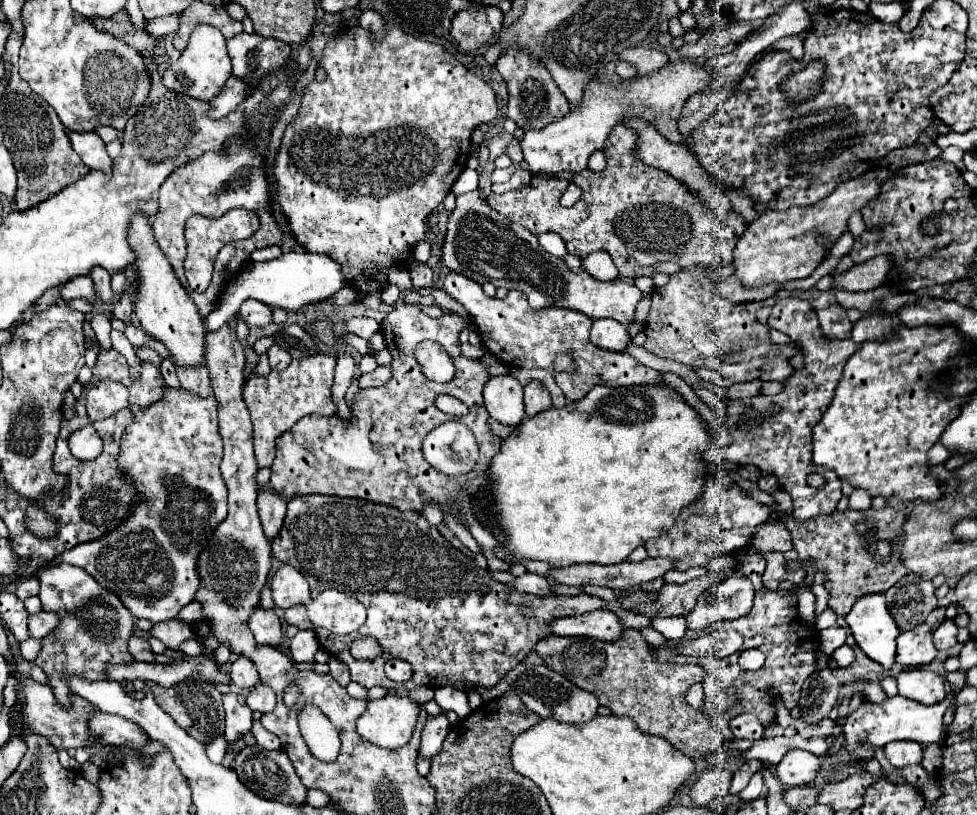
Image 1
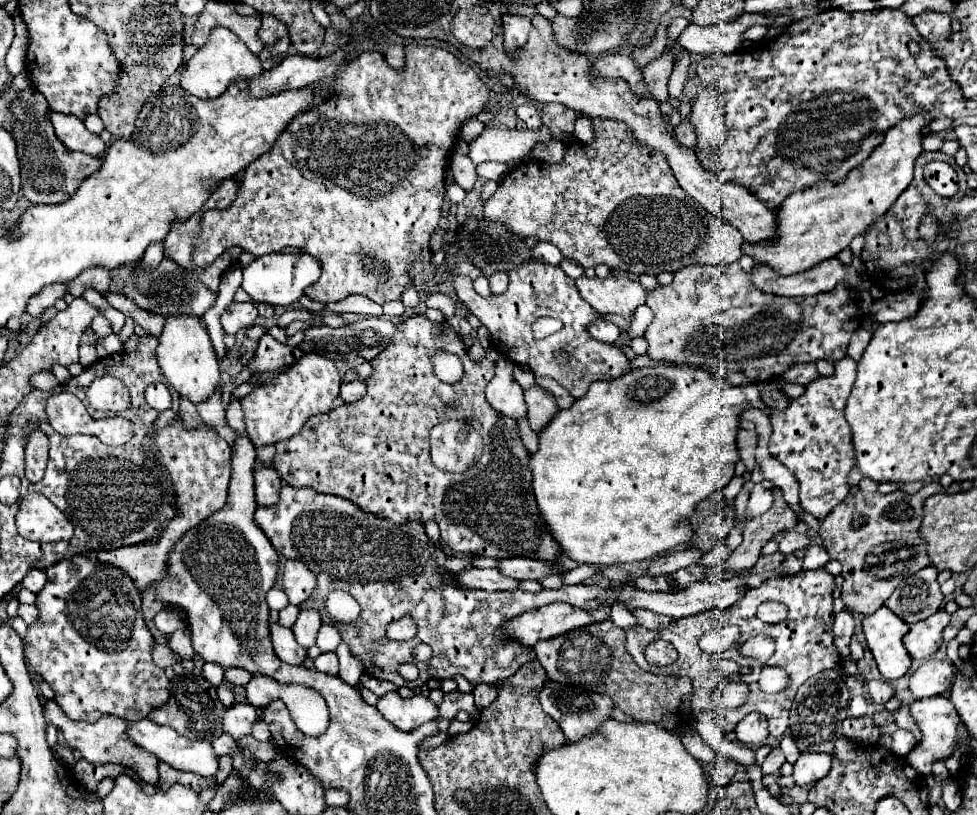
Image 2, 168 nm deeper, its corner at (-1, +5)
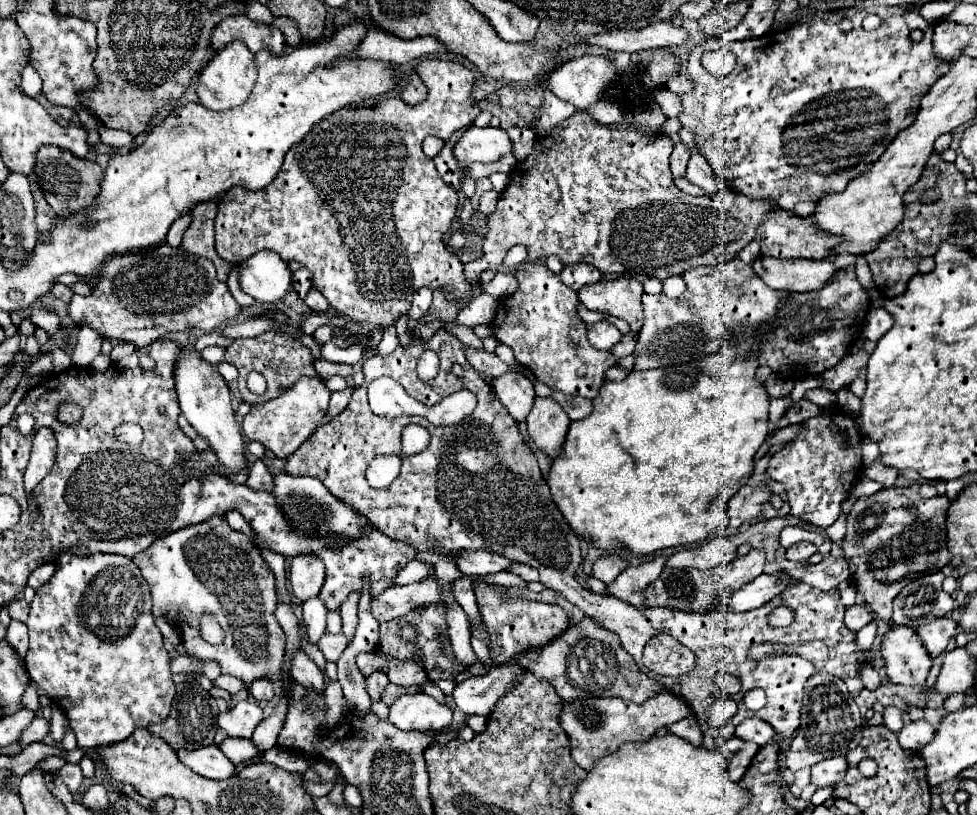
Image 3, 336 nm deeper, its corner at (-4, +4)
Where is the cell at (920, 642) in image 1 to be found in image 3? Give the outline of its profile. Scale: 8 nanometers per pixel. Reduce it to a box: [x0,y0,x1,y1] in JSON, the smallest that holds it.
[916,616,958,658]

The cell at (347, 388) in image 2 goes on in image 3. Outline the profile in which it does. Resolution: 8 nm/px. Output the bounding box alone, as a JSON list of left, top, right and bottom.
[328,386,354,418]

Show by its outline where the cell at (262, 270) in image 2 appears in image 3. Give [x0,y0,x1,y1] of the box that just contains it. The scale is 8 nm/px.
[240,250,292,304]

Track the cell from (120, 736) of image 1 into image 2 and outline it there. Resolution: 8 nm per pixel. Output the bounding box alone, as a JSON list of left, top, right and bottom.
[127,719,219,777]

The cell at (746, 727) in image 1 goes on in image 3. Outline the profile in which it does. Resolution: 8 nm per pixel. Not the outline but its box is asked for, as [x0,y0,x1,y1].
[736,718,774,748]

